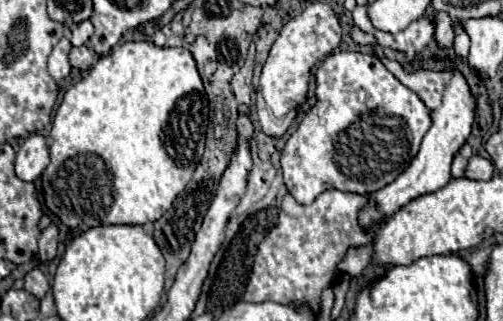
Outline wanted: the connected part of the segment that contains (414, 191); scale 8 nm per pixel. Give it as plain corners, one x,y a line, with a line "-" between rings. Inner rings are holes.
381,58
381,60
429,108
431,128
427,130
427,134
421,142
421,150
415,156
415,160
407,166
407,170
403,174
399,174
399,178
395,178
395,182
387,184
383,190
377,190
375,194
371,194
367,204
359,210
359,226
363,230
369,230
373,226
373,222
389,220
397,212
397,208
405,206
409,200
443,188
451,180
451,160
457,154
459,146
463,146
463,142
467,142
467,138
471,134
473,118
475,118
475,96
471,94
467,80
461,76
461,72
453,72
453,70
405,72
405,68
401,68
399,62
393,62
387,58

